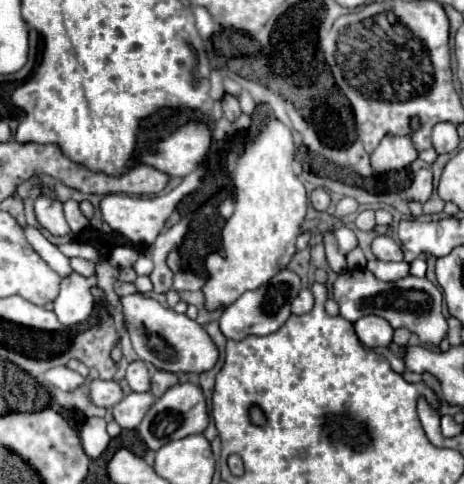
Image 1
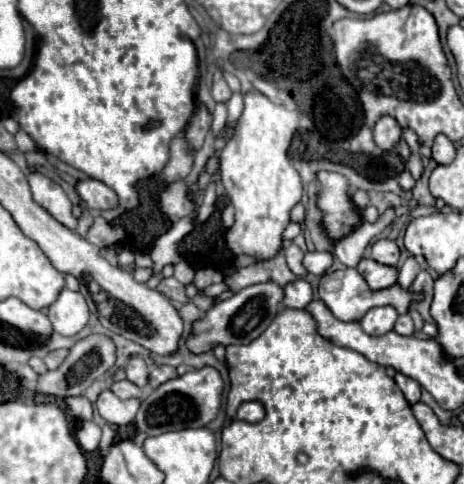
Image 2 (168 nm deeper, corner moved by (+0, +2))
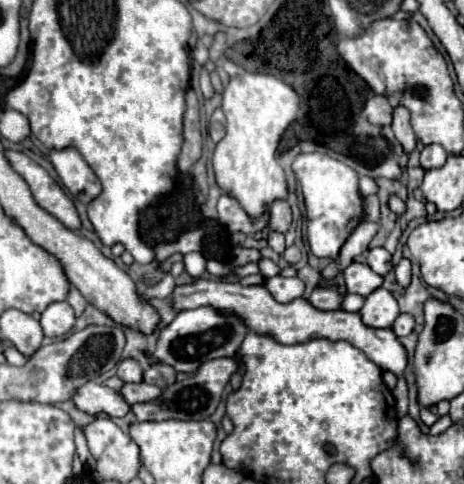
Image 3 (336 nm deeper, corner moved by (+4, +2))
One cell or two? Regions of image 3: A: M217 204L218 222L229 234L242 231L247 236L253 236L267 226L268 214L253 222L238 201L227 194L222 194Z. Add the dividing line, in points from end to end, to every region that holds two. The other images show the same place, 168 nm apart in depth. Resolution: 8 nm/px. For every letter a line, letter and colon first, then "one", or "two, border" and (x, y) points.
A: one

